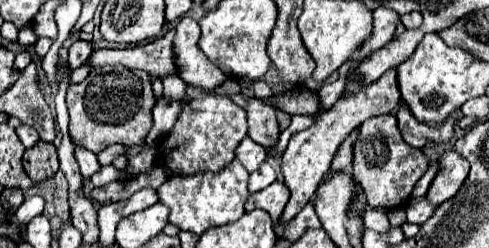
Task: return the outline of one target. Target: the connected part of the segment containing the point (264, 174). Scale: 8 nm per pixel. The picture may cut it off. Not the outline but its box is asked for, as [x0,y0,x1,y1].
[248,162,276,194]

